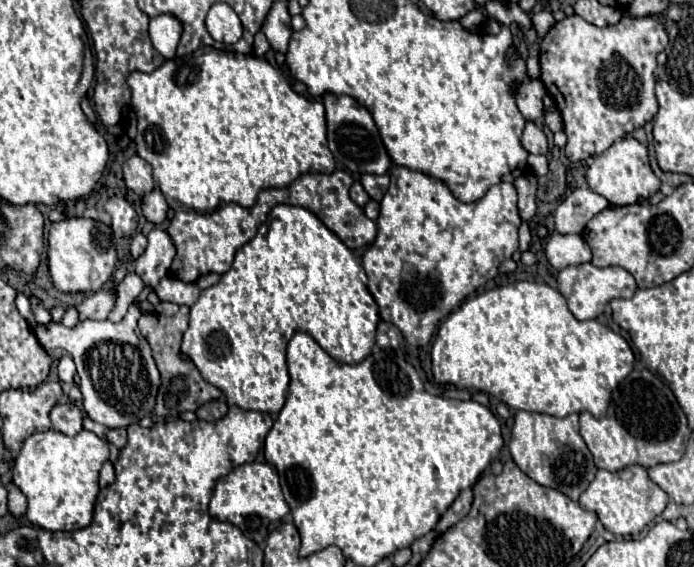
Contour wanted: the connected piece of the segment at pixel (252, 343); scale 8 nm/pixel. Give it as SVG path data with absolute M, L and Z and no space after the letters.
M278 204L278 206L272 208L266 222L258 228L256 236L236 252L232 268L226 274L222 274L222 278L220 278L220 282L216 286L210 286L210 288L202 290L198 302L190 308L190 326L184 332L184 338L182 338L182 352L190 356L190 360L196 364L196 368L200 370L200 374L202 374L202 378L206 382L210 382L212 386L216 386L216 388L220 388L224 392L228 406L238 406L242 410L278 414L282 410L282 406L286 402L286 394L288 394L290 376L286 363L286 344L288 344L288 340L292 338L294 332L310 334L334 360L344 362L344 364L356 364L356 362L364 360L370 354L370 350L374 346L374 338L376 338L376 324L381 318L380 314L378 314L378 304L376 304L374 296L368 292L367 281L368 278L361 262L353 251L348 250L344 246L344 242L332 230L326 228L326 224L322 224L322 220L314 212L310 212L310 210L306 210L302 206Z

